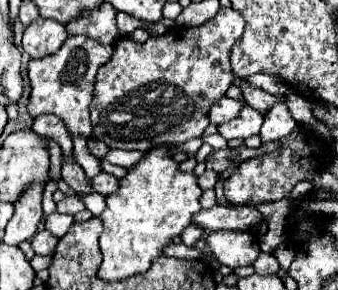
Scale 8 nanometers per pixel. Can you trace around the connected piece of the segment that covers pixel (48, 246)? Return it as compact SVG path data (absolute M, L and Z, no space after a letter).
M42 230L42 232L38 232L38 234L32 238L32 248L34 248L34 252L36 252L36 254L42 254L42 256L54 254L56 244L58 244L58 238L52 236L48 230Z

